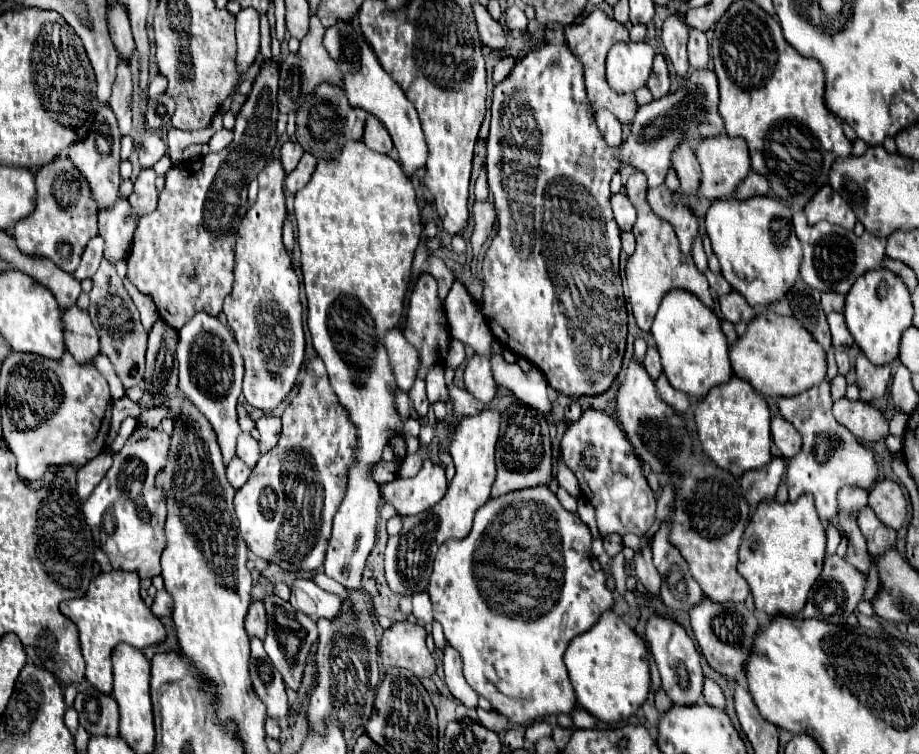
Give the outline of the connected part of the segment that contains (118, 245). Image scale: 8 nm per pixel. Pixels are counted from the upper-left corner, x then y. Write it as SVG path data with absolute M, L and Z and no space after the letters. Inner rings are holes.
M119 196L111 208L99 210L99 236L105 238L105 258L119 262L129 256L137 218L131 214L129 200Z

